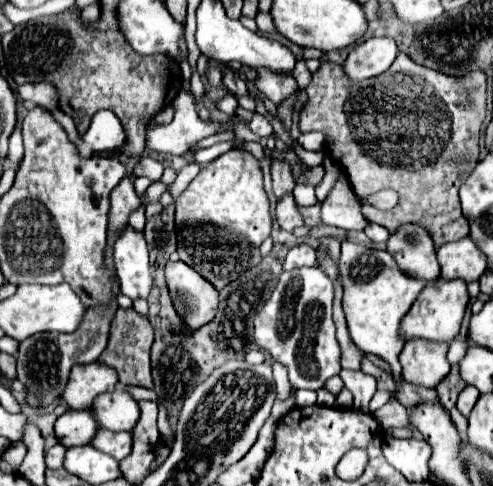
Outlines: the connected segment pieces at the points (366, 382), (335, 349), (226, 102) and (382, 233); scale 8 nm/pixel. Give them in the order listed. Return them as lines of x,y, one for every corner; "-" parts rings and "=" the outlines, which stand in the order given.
341,370
341,380
345,382
345,388
355,398
353,408
369,412
367,404
369,404
369,400
373,398
373,394
377,390
375,378
369,376
369,374
365,374
365,372
361,372
361,370
357,370
357,372
353,372
353,370
=
317,266
283,272
271,298
255,316
255,342
289,370
293,388
319,390
327,378
339,374
341,348
331,318
333,282
=
227,94
223,100
219,100
219,102
217,102
217,108
219,108
219,110
223,110
225,114
229,114
229,116
231,116
231,114
235,114
237,106
239,106
239,104
237,104
237,98
235,98
235,96
231,96
231,94
=
367,224
365,234
367,234
373,242
379,242
379,244
387,242
387,238
389,238
389,232
387,232
383,226
379,226
379,224

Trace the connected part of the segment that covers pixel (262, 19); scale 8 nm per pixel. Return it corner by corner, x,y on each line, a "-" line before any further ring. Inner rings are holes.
259,12
259,14
255,16
255,22
257,22
257,26
259,26
259,30
261,30
263,34
275,34
275,32
277,32
269,14
261,14
261,12

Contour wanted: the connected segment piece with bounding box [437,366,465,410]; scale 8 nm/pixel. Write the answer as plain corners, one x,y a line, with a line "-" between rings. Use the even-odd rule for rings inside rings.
451,366
451,372
443,378
443,382
437,386
439,392
439,400
441,404
445,404
447,410
451,410
455,406
455,400
459,396
459,392
465,388
465,380
459,376
459,368

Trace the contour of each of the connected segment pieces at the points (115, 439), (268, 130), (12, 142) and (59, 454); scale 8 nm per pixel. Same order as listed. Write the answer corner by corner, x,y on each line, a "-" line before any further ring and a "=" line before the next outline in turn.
99,430
95,440
91,440
91,446
107,452
109,456
115,456
115,460
123,460
131,452
131,432
=
255,114
255,116
251,118
249,128
251,128
255,134
259,134
261,138
269,138
269,136
273,134
273,126
271,126
271,122
269,122
265,116
261,116
261,114
=
19,112
17,128
14,129
13,133
9,137
9,149
7,157
15,165
20,164
24,155
24,146
23,142
21,142
21,132
19,132
19,128
21,128
21,120
23,120
23,116
21,116
21,112
=
55,444
53,448
47,450
45,464
47,464
47,468
55,470
55,468
61,468
63,466
63,458
65,458
65,448
61,444

